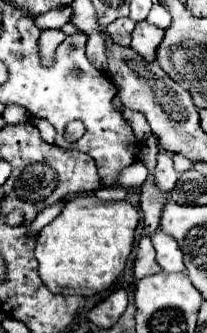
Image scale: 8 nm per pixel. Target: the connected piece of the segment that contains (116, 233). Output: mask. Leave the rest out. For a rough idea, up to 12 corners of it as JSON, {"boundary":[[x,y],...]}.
{"boundary":[[94,193],[36,237],[52,293],[108,289],[132,253],[138,211]]}

